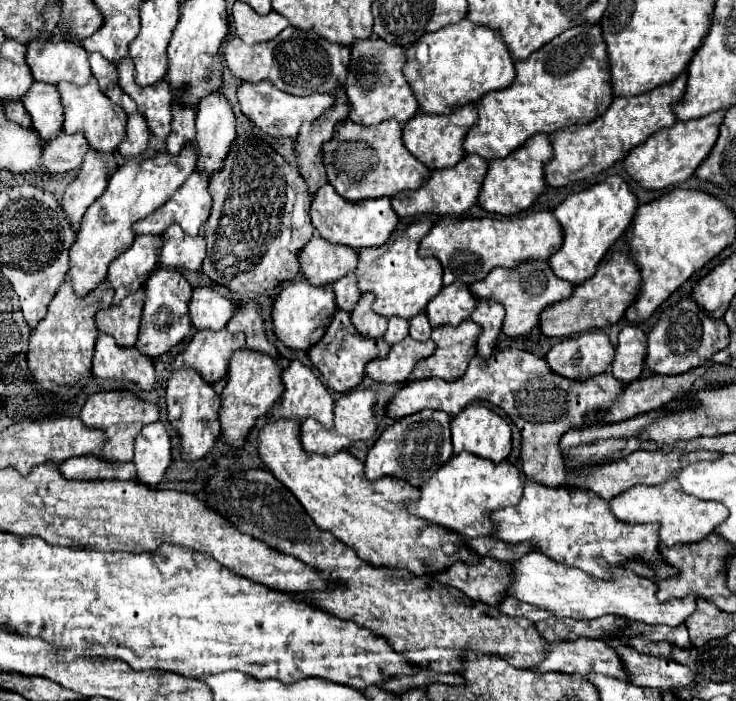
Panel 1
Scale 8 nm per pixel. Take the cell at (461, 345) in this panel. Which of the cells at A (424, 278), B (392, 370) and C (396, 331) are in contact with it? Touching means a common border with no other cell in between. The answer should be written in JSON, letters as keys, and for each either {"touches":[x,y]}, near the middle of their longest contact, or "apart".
{"A":"apart","B":{"touches":[424,358]},"C":"apart"}

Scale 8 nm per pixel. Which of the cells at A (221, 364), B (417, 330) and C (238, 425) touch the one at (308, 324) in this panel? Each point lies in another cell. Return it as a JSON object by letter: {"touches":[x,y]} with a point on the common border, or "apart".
{"A":"apart","B":"apart","C":"apart"}

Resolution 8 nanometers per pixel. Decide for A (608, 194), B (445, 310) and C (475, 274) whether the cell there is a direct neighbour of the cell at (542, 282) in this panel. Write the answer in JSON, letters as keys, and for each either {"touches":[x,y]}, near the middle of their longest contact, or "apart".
{"A":{"touches":[557,275]},"B":{"touches":[471,293]},"C":{"touches":[507,267]}}

